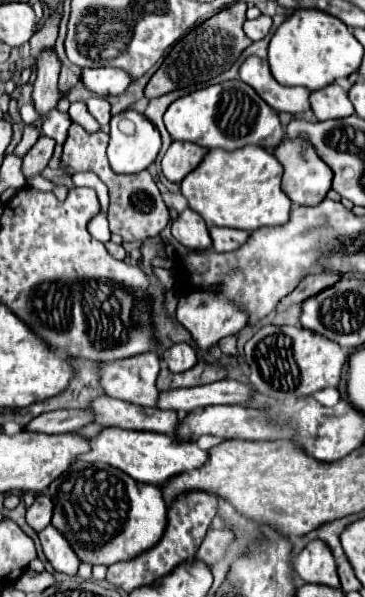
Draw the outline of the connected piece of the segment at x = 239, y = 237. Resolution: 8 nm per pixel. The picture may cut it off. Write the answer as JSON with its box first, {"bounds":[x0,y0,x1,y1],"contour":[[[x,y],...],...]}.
{"bounds":[210,227,250,253],"contour":[[[212,227],[210,237],[212,237],[212,247],[218,253],[228,253],[228,251],[234,251],[240,245],[244,245],[248,241],[250,233],[242,231],[242,229],[230,229],[230,227]]]}

